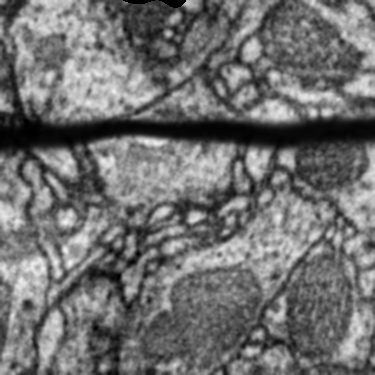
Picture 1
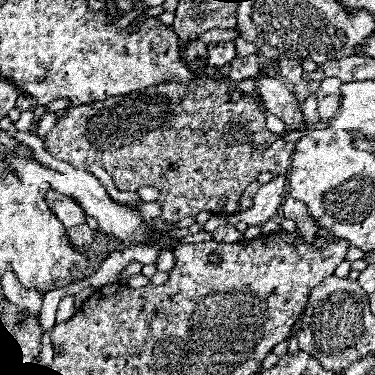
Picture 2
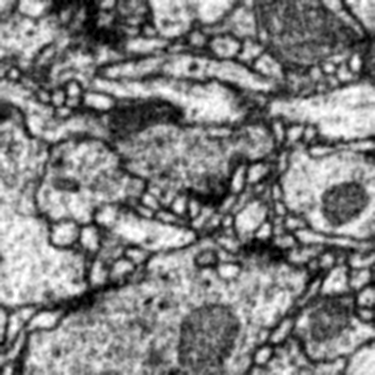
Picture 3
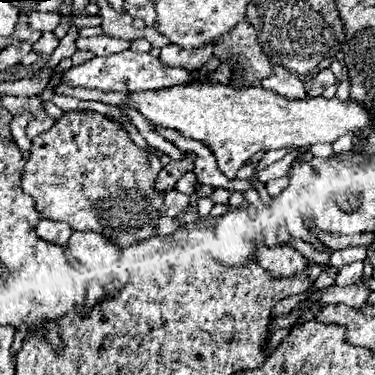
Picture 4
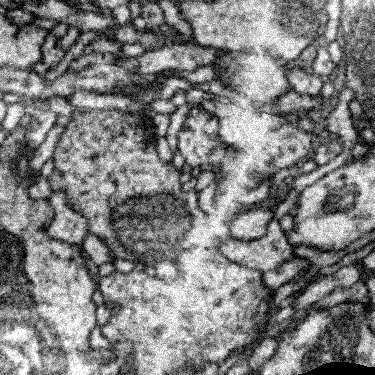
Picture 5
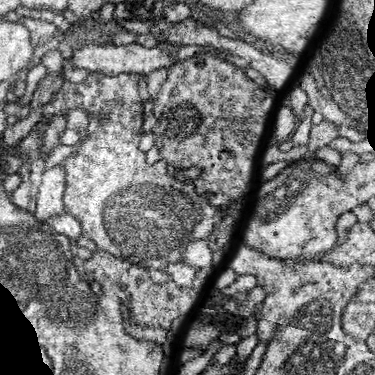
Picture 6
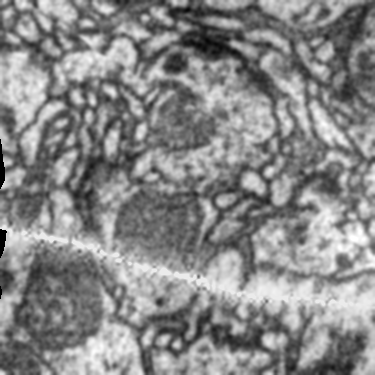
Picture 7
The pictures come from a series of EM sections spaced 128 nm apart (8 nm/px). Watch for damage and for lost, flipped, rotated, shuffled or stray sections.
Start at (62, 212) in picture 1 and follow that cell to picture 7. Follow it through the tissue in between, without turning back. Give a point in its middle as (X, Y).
(62, 169)

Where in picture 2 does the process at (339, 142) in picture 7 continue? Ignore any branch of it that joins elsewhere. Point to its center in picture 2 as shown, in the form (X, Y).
(246, 68)

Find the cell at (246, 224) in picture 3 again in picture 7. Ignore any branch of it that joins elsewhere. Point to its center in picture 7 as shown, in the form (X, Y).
(224, 274)

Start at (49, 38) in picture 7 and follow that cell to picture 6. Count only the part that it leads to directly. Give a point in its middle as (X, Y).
(52, 61)

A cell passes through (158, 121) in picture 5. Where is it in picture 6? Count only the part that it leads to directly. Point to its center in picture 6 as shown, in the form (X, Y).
(156, 80)

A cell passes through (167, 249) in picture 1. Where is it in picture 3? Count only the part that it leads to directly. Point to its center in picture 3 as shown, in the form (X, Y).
(136, 255)

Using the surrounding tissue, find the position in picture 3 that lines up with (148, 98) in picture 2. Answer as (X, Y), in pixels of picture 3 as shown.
(160, 96)

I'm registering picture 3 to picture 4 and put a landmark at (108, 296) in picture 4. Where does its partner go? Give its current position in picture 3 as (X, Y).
(99, 300)

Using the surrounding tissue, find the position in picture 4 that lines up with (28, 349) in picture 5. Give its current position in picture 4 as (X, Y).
(27, 334)

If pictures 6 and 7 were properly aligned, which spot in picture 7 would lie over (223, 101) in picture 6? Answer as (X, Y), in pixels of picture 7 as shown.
(212, 92)

